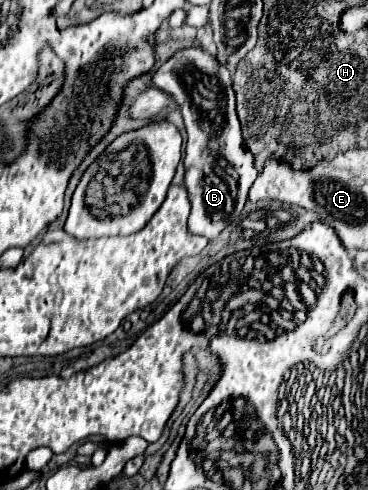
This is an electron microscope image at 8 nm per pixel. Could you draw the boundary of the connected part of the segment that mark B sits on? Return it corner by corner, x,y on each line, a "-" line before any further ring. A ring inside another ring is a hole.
187,48
179,50
173,54
153,76
153,86
165,90
175,98
175,102
181,106
183,118
185,118
185,128
187,128
187,152
185,152
185,186
189,190
191,198
191,216
189,216
189,230
193,234
201,234
209,240
215,240
231,222
241,218
243,206
247,202
249,188
253,186
257,178
257,168
253,164
251,152
245,150
243,146
243,136
241,136
241,124
235,112
235,92
231,88
231,74
225,66
219,66
213,56
203,52
201,48
-
193,98
199,98
207,102
207,108
201,108
195,104

